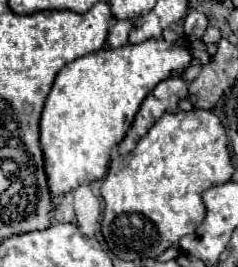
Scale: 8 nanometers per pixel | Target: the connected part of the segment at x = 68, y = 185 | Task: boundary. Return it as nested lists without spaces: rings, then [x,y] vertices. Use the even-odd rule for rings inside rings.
[[[149,39],[139,45],[123,45],[119,49],[101,49],[99,53],[91,53],[91,55],[75,59],[73,63],[67,63],[59,71],[45,99],[41,119],[39,119],[43,171],[47,175],[51,197],[61,197],[79,185],[87,185],[87,183],[103,179],[111,159],[111,149],[119,145],[121,139],[125,137],[147,93],[159,81],[171,75],[183,73],[189,65],[191,65],[191,53],[187,49],[181,49],[179,45],[173,45],[161,39]]]

